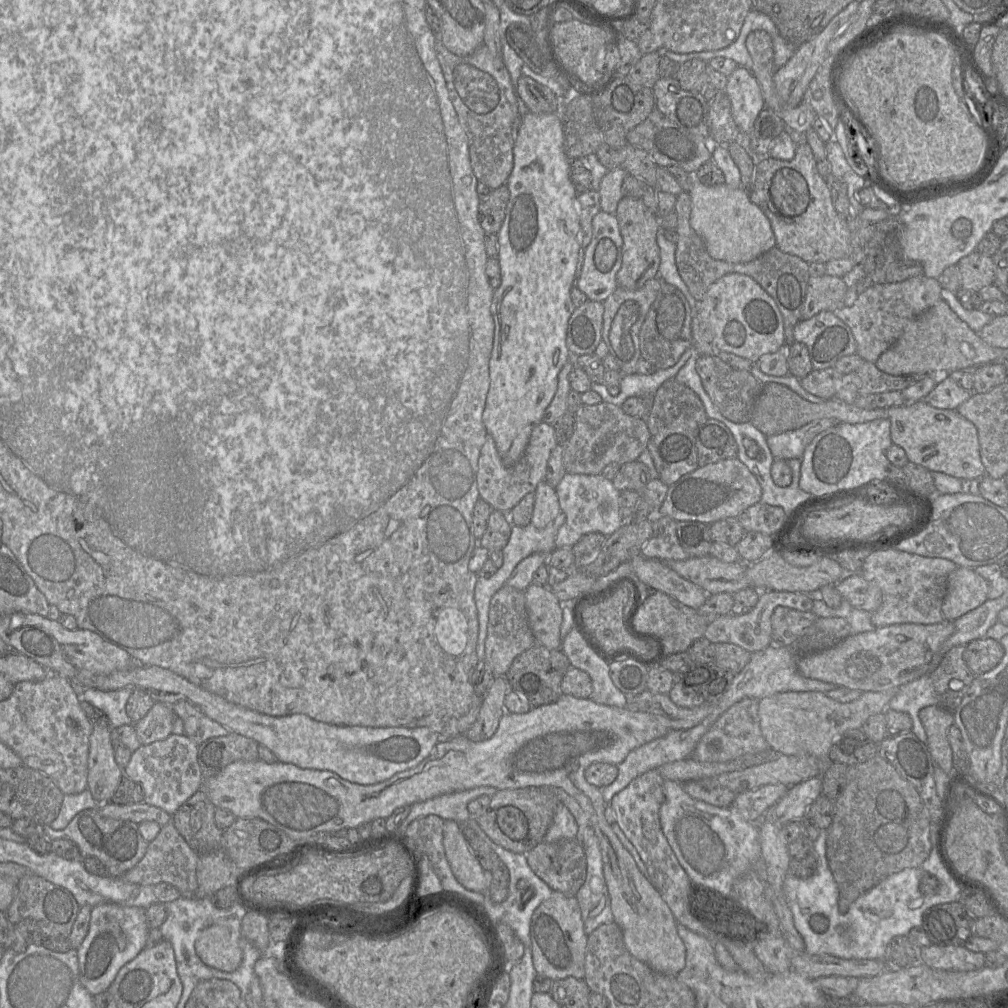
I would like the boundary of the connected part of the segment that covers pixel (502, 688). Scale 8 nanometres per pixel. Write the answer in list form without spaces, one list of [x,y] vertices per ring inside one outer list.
[[[495,676],[487,693],[482,698],[478,717],[465,733],[474,742],[485,741],[492,737],[498,728],[501,717],[506,712],[504,701],[512,687],[506,676]]]

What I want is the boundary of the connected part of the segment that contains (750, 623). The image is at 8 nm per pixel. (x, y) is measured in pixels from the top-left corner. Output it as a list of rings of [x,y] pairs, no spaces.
[[[760,591],[759,601],[747,614],[728,614],[709,619],[704,638],[711,643],[735,644],[744,650],[754,653],[772,645],[771,617],[774,610],[779,607],[787,607],[801,612],[812,610],[814,596],[806,593],[792,593],[779,591]]]

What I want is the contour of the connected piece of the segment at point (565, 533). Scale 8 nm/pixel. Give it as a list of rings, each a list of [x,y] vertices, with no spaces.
[[[566,473],[554,489],[559,499],[560,509],[566,516],[555,538],[556,549],[572,547],[588,533],[600,533],[608,537],[624,524],[619,508],[621,492],[602,474]]]

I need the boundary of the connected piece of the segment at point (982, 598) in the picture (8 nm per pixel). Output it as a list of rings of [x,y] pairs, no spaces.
[[[957,567],[947,579],[942,614],[945,621],[955,621],[982,605],[987,599],[989,584],[973,568]]]

